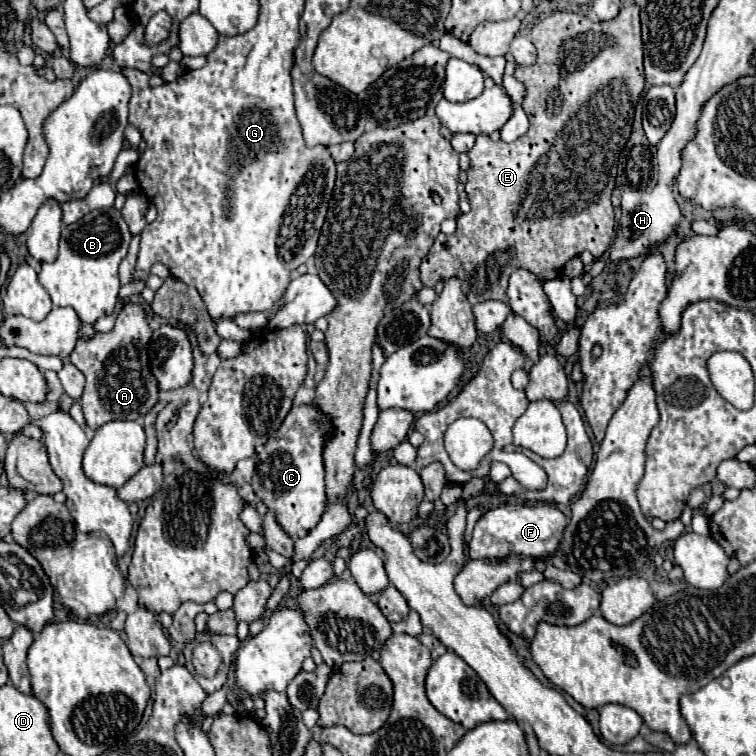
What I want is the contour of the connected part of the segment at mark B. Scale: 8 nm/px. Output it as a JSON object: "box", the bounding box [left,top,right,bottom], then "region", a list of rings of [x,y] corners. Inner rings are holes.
{"box":[38,208,130,324],"region":[[[116,208],[94,210],[82,220],[64,226],[58,258],[52,264],[42,264],[38,274],[40,284],[48,290],[54,306],[72,306],[80,320],[88,324],[96,322],[100,316],[112,314],[120,292],[118,266],[128,254],[130,238],[128,224]]]}

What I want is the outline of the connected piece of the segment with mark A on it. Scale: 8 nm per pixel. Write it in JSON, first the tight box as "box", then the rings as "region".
{"box":[70,304,158,430],"region":[[[126,304],[110,332],[78,340],[70,354],[70,362],[86,376],[86,388],[80,404],[90,430],[96,430],[112,420],[136,420],[158,402],[158,382],[150,376],[146,356],[150,336],[152,330],[142,306]]]}

